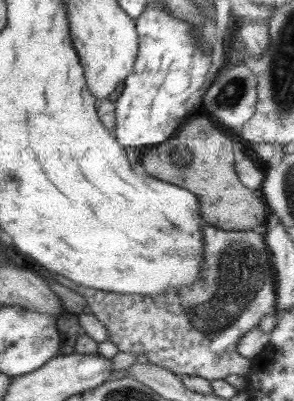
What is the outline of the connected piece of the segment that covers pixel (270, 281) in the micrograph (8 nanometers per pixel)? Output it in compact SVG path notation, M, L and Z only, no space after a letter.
M204 223L200 226L200 231L204 253L204 255L202 255L202 263L200 263L200 279L198 279L198 281L194 281L194 283L192 283L192 285L188 285L188 287L182 287L182 289L166 289L164 294L148 297L148 295L116 294L108 291L99 291L98 289L81 287L57 274L54 279L56 279L60 285L74 291L85 299L87 307L91 309L91 313L94 315L94 317L96 317L100 324L104 326L104 329L106 329L106 335L108 336L107 341L116 345L116 349L118 349L120 353L122 353L122 351L126 351L126 353L132 353L134 356L144 355L149 363L152 363L158 367L163 367L164 369L167 369L176 375L191 375L208 381L215 379L223 380L227 375L247 376L249 373L250 359L242 357L236 351L238 341L247 332L250 332L256 326L256 324L260 322L262 317L276 312L276 295L274 285L275 276L273 275L273 269L270 263L269 251L266 247L263 234L255 233L252 230L224 231L223 229L213 226L212 224Z

